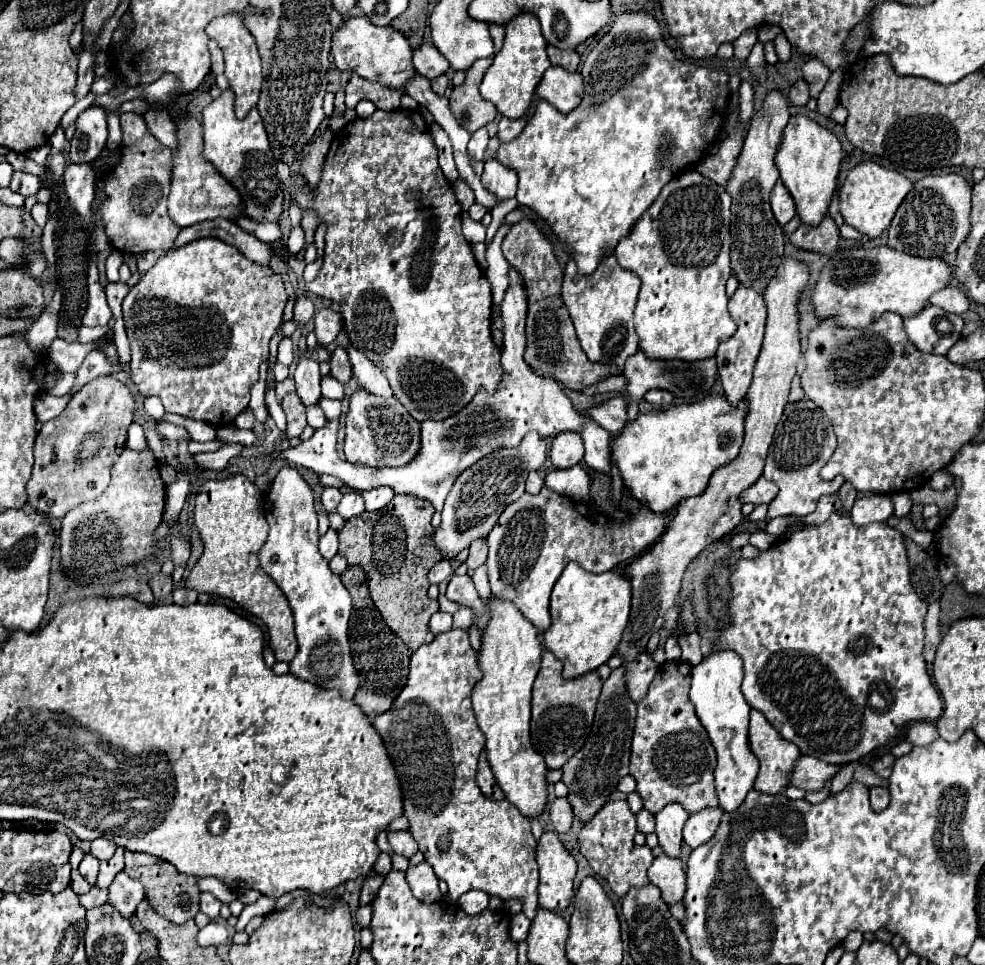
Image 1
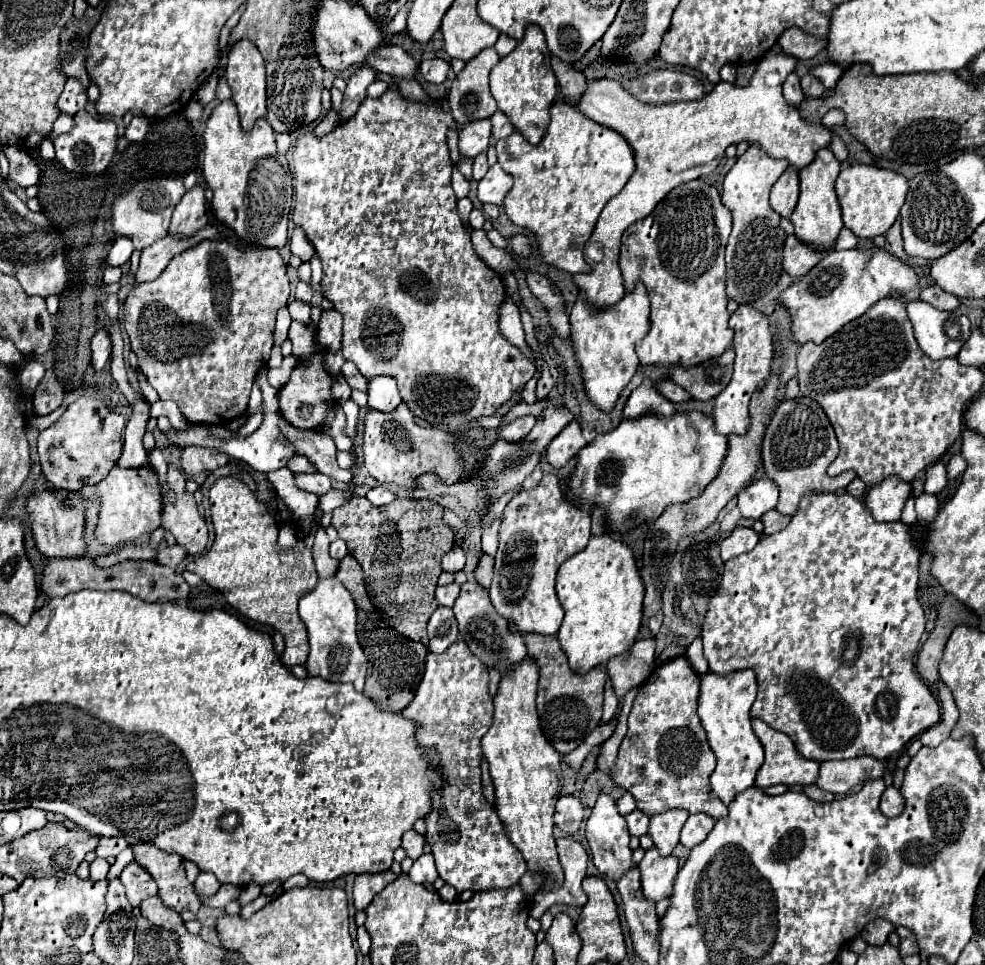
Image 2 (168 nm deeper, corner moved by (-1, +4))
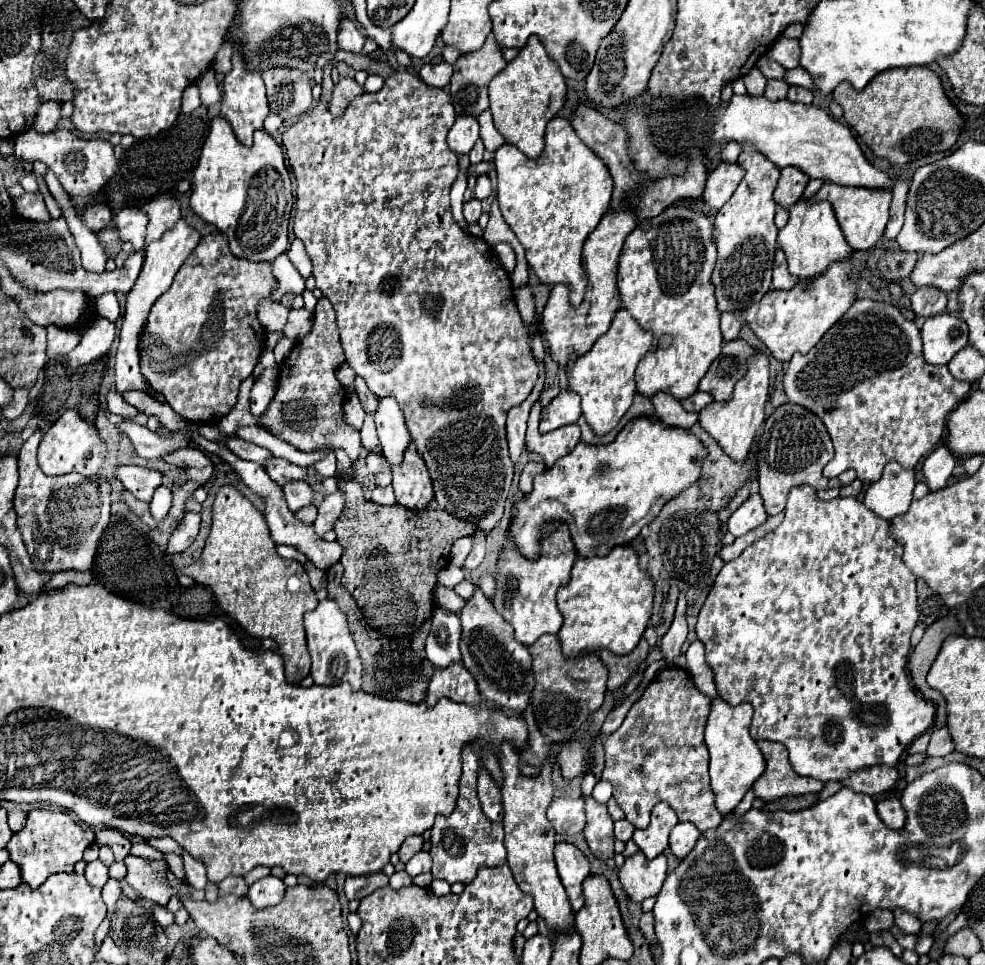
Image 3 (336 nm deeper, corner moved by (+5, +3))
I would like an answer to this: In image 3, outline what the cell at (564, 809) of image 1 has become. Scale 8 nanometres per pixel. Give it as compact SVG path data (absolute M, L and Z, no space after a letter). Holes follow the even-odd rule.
M559 798L547 810L547 818L557 834L579 834L585 828L583 798Z

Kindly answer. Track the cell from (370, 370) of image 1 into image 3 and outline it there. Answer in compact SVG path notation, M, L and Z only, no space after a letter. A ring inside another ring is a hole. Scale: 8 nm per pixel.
M379 398L375 424L377 424L377 432L379 432L385 458L391 464L401 464L403 452L407 450L411 438L405 426L405 416L393 398Z

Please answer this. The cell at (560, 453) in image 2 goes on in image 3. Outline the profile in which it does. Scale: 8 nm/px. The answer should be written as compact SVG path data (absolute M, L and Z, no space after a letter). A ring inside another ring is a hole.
M538 399L531 409L527 422L527 448L531 452L537 452L545 460L545 466L551 468L557 458L569 454L581 442L581 430L577 424L569 424L569 426L553 430L553 432L539 434L540 412L541 403Z

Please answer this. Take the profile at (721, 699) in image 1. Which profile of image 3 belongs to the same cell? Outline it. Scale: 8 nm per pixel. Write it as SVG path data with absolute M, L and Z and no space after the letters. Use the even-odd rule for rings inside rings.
M717 698L711 704L711 714L707 718L705 726L705 744L711 754L709 764L709 776L711 776L711 788L715 794L717 810L727 816L737 808L737 804L743 800L747 790L751 790L753 782L765 772L765 758L761 750L757 748L757 742L749 734L753 708L751 704L739 704L731 706L725 700Z

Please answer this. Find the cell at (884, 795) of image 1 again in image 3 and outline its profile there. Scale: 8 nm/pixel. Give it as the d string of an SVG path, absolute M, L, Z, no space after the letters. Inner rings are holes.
M889 798L877 804L879 818L893 830L901 830L905 826L905 810L897 798Z

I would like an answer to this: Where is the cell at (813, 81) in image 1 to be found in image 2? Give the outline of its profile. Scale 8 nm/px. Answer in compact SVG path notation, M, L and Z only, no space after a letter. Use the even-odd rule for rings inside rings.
M805 75L801 79L801 87L803 87L803 93L807 97L821 97L823 91L825 91L825 85L817 77L813 77L813 75Z

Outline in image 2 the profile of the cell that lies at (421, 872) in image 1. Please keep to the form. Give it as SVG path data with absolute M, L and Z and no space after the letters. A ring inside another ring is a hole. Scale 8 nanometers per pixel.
M427 853L427 855L421 855L419 859L415 859L415 863L409 871L409 877L411 877L413 883L435 883L435 879L439 875L437 875L437 869L435 869L433 855Z

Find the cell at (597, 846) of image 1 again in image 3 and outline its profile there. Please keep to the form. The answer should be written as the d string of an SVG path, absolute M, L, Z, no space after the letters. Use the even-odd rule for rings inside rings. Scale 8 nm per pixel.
M593 796L585 798L585 812L587 812L587 826L585 826L585 840L591 852L599 860L611 858L613 852L613 818L607 812L607 804L597 802Z

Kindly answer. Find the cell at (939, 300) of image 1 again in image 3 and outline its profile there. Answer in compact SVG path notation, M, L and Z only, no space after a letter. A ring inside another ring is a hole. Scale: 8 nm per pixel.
M933 286L917 288L917 292L911 296L911 308L915 310L917 316L923 316L923 318L941 314L945 310L945 306L947 306L945 292L941 292L939 288L933 288Z

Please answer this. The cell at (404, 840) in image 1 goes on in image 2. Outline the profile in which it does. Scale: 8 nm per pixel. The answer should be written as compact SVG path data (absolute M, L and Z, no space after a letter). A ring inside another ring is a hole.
M407 831L405 835L403 835L403 843L401 843L401 847L405 849L405 853L411 857L411 859L417 859L421 853L423 853L423 845L425 845L425 839L423 839L423 835L419 835L417 831Z

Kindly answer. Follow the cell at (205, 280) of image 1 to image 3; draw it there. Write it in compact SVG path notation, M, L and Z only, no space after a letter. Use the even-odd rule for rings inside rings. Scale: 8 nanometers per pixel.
M213 232L205 238L199 240L199 244L195 246L195 250L189 254L189 258L183 262L183 266L179 268L171 288L155 302L155 306L151 308L151 314L149 314L149 322L145 326L145 332L141 336L141 372L143 376L147 378L149 386L163 394L167 404L185 420L189 422L199 422L199 424L219 424L219 420L235 406L237 402L237 394L239 394L239 384L253 372L259 356L261 356L261 350L265 346L265 330L263 326L259 324L257 320L257 304L261 298L269 298L271 292L275 288L275 278L271 274L271 264L269 262L249 262L249 260L243 260L243 258L237 258L231 254L229 250L229 242L227 242L227 236L223 232Z

